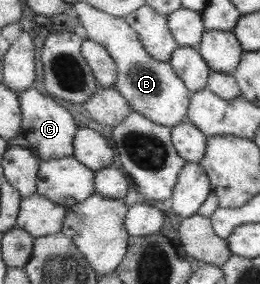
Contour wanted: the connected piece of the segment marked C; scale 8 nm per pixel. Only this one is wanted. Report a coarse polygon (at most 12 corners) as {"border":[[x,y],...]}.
{"border":[[30,88],[23,135],[42,160],[72,157],[73,113]]}

